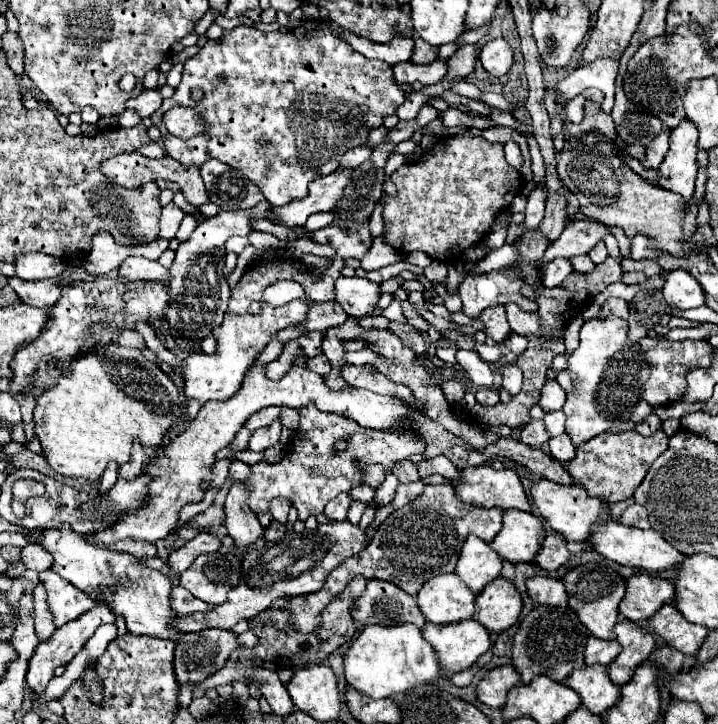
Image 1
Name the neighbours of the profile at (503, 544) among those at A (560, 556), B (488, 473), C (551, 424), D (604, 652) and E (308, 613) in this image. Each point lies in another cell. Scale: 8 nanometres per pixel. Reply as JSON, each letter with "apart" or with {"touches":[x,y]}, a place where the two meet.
{"A":{"touches":[539,548]},"B":{"touches":[516,509]},"C":"apart","D":"apart","E":{"touches":[501,527]}}

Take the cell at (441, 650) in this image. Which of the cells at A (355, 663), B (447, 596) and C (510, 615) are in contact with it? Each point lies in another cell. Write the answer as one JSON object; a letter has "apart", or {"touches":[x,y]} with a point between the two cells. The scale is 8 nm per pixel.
{"A":{"touches":[432,650]},"B":{"touches":[448,623]},"C":{"touches":[482,626]}}

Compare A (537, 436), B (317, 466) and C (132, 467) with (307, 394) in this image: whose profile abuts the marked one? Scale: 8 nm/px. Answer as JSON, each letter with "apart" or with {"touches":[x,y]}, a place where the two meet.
{"A":{"touches":[527,445]},"B":{"touches":[373,428]},"C":{"touches":[146,462]}}

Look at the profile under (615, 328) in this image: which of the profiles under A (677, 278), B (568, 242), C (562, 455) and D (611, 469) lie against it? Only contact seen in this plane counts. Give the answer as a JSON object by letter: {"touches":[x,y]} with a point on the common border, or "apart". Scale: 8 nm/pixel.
{"A":"apart","B":"apart","C":{"touches":[570,438]},"D":{"touches":[604,433]}}

